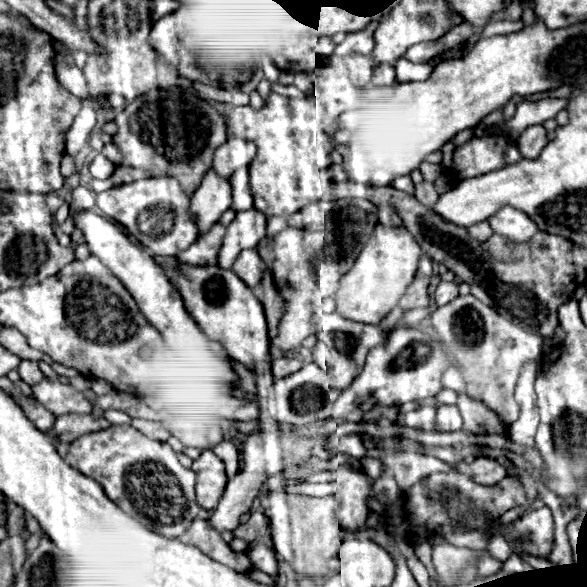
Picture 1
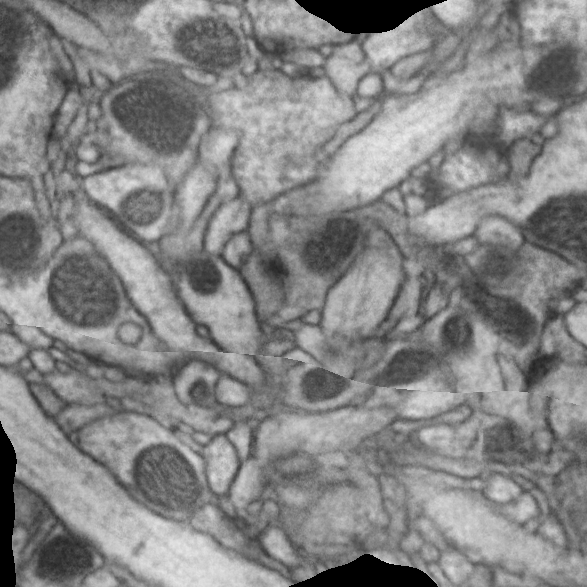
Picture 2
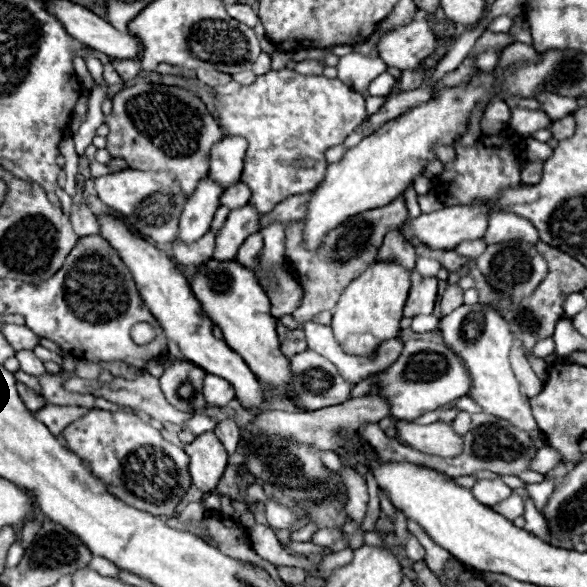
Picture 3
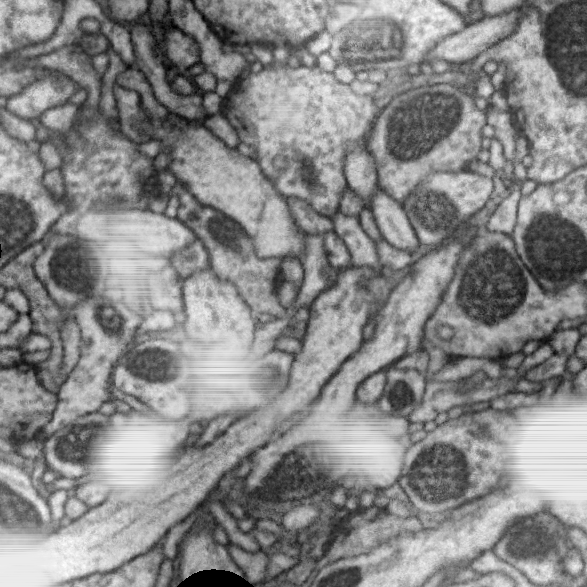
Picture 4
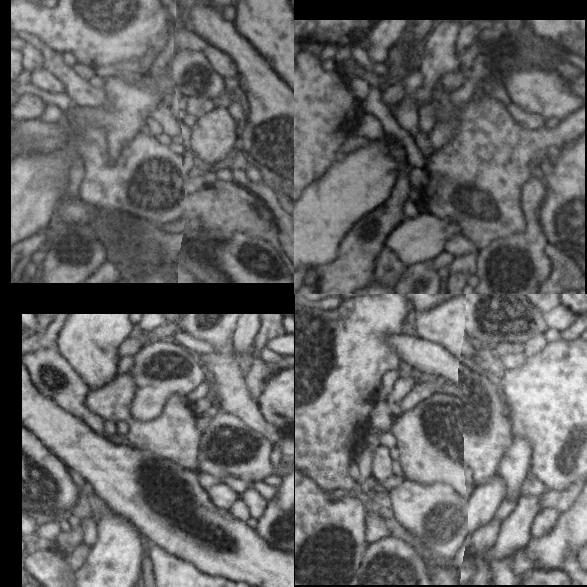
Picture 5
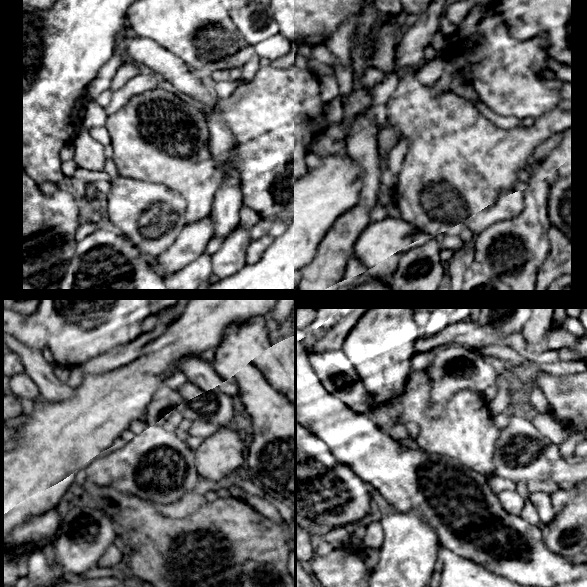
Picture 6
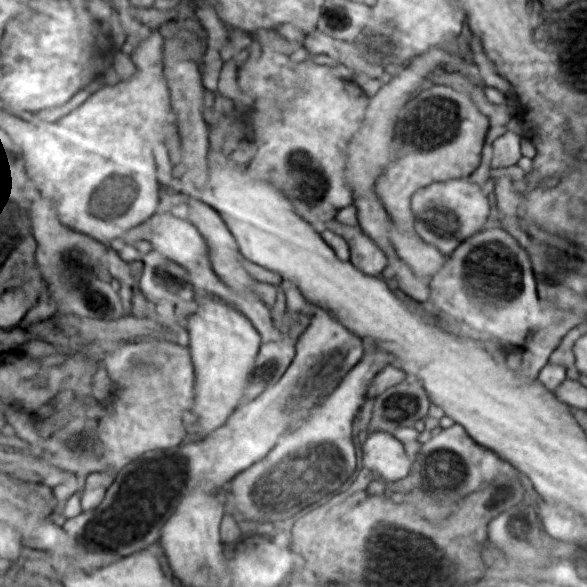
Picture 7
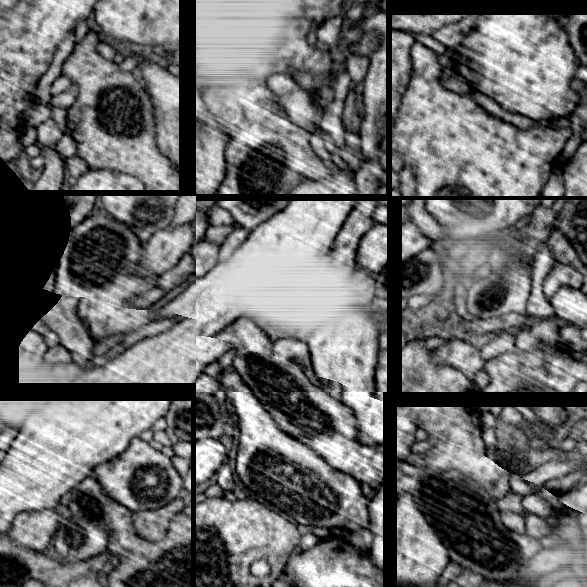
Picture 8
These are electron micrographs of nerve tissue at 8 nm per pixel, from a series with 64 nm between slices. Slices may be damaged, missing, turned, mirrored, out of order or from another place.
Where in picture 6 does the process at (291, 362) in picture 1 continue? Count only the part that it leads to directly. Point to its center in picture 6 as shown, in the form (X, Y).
(336, 339)

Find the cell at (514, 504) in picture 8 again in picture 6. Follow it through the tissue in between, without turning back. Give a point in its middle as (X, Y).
(498, 484)

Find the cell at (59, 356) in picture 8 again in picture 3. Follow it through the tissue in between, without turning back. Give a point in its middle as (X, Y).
(23, 339)

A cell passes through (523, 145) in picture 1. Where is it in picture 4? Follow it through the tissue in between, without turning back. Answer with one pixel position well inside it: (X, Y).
(53, 181)

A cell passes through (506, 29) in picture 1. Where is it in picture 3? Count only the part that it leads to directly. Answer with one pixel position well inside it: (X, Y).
(489, 60)

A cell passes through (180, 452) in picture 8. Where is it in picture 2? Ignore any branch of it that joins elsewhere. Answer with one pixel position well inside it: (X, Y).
(224, 424)

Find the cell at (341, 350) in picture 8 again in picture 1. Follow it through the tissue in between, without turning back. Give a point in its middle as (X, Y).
(384, 271)

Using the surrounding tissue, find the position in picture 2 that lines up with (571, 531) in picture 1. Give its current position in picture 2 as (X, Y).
(585, 547)

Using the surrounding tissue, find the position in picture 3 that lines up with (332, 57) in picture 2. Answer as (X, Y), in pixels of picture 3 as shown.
(345, 58)

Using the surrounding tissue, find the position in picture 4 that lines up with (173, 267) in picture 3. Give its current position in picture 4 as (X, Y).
(413, 267)

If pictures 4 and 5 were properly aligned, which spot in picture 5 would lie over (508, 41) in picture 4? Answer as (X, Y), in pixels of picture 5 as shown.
(372, 350)

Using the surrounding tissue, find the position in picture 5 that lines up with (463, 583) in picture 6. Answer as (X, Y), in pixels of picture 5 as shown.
(174, 579)

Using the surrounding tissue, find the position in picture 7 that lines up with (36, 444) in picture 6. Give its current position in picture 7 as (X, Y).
(540, 429)

